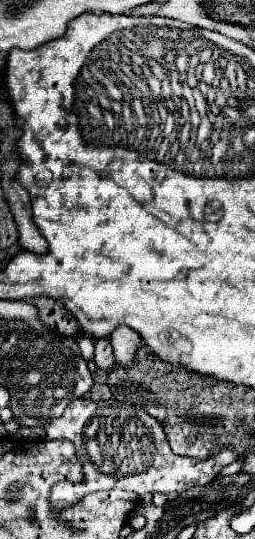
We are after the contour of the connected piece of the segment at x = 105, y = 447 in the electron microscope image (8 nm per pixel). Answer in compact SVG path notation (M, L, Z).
M76 399L66 407L62 417L44 425L48 439L68 439L76 447L76 455L84 467L84 481L88 493L106 489L124 489L138 495L146 493L182 493L194 485L210 483L222 467L238 459L236 451L226 445L218 455L208 459L192 459L176 455L166 439L164 425L138 407L126 407L114 399L98 403L92 399Z

